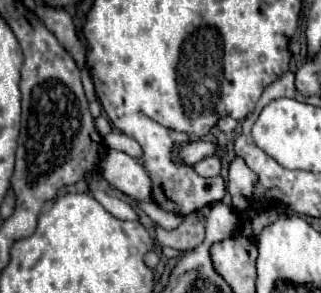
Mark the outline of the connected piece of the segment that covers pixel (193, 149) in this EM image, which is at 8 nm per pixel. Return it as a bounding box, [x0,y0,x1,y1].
[179,141,217,165]

